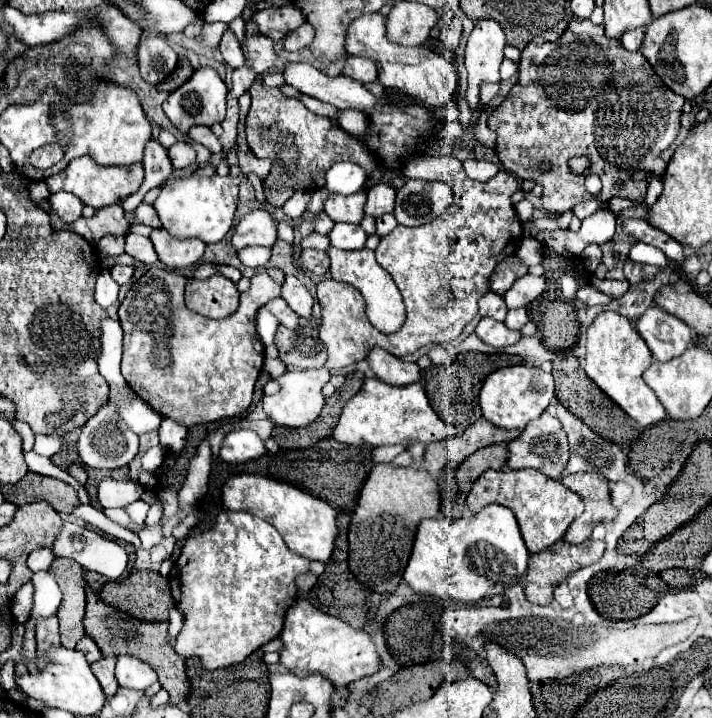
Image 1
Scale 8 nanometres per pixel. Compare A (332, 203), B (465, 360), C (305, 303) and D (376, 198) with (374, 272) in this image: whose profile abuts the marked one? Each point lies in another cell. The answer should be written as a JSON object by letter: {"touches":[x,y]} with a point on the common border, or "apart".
{"A":"apart","B":"apart","C":"apart","D":"apart"}

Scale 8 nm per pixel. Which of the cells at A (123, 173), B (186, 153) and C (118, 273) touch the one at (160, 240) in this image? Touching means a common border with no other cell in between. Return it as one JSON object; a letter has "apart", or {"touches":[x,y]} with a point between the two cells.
{"A":"apart","B":"apart","C":"apart"}

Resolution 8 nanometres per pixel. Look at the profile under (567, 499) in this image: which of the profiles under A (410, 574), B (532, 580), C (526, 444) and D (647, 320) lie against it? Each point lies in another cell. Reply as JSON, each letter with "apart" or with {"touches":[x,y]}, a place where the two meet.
{"A":{"touches":[514,516]},"B":{"touches":[545,548]},"C":{"touches":[533,468]},"D":"apart"}

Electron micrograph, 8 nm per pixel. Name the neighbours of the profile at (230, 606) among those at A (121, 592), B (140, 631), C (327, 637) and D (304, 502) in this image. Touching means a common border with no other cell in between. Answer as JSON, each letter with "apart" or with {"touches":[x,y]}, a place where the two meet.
{"A":{"touches":[170,591]},"B":{"touches":[178,654]},"C":{"touches":[285,616]},"D":{"touches":[273,527]}}

